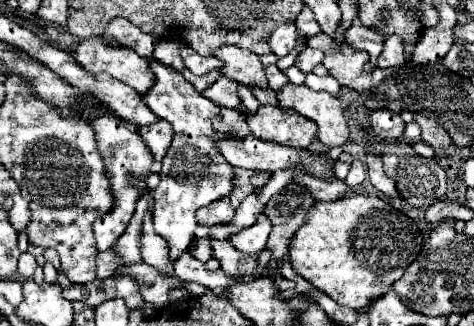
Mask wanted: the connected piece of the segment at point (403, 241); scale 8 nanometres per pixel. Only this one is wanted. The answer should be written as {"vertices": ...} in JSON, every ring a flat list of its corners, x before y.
{"vertices":[[349,194,345,200,337,202,317,202,307,216,307,222,293,234,289,246,289,258,293,270,311,282,315,288,331,296,337,304,349,306,353,310,365,308,377,296,389,292,395,280,405,272,405,262,413,262,423,246,423,236,413,218,409,218,401,208,385,202,379,196,369,194]]}

